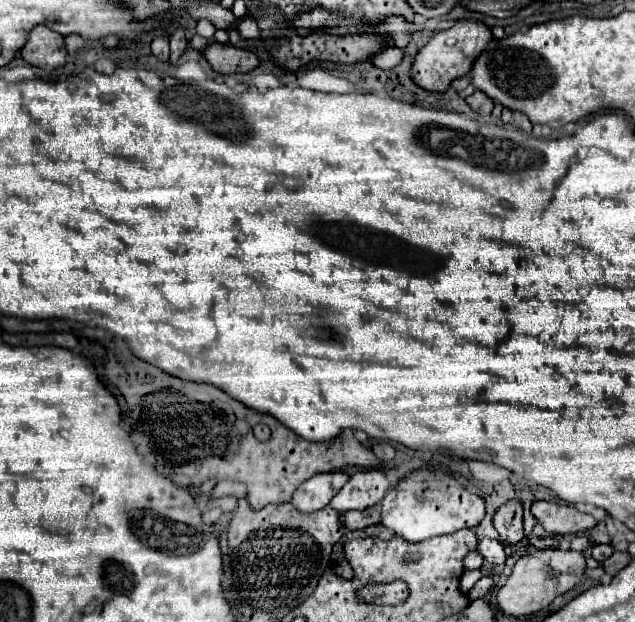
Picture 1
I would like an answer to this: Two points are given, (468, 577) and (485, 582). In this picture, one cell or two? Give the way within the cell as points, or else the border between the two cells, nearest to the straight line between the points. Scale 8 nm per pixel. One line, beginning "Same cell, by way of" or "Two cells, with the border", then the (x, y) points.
Two cells, with the border (466, 594), (473, 588), (473, 585), (475, 585), (475, 583), (483, 576)

